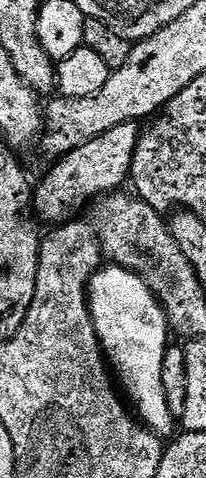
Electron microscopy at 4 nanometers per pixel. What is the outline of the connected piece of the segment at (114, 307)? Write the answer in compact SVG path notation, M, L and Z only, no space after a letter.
M103 266L90 280L88 299L98 341L102 343L102 351L113 375L120 381L125 399L142 423L157 436L173 437L176 418L172 410L168 410L168 398L164 398L164 382L160 378L168 347L168 325L158 297L136 273L117 266Z

